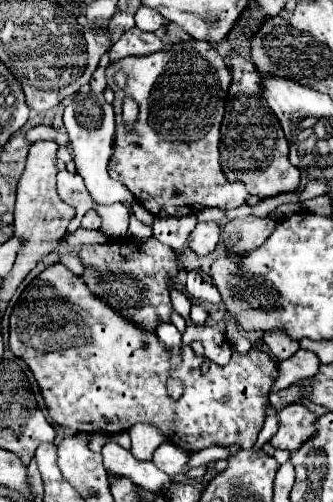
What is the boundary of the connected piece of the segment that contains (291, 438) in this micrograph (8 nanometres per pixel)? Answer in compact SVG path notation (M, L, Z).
M291 404L279 412L279 432L271 438L271 444L279 450L295 452L305 444L305 440L313 438L313 424L317 422L317 416L307 410L303 404Z

